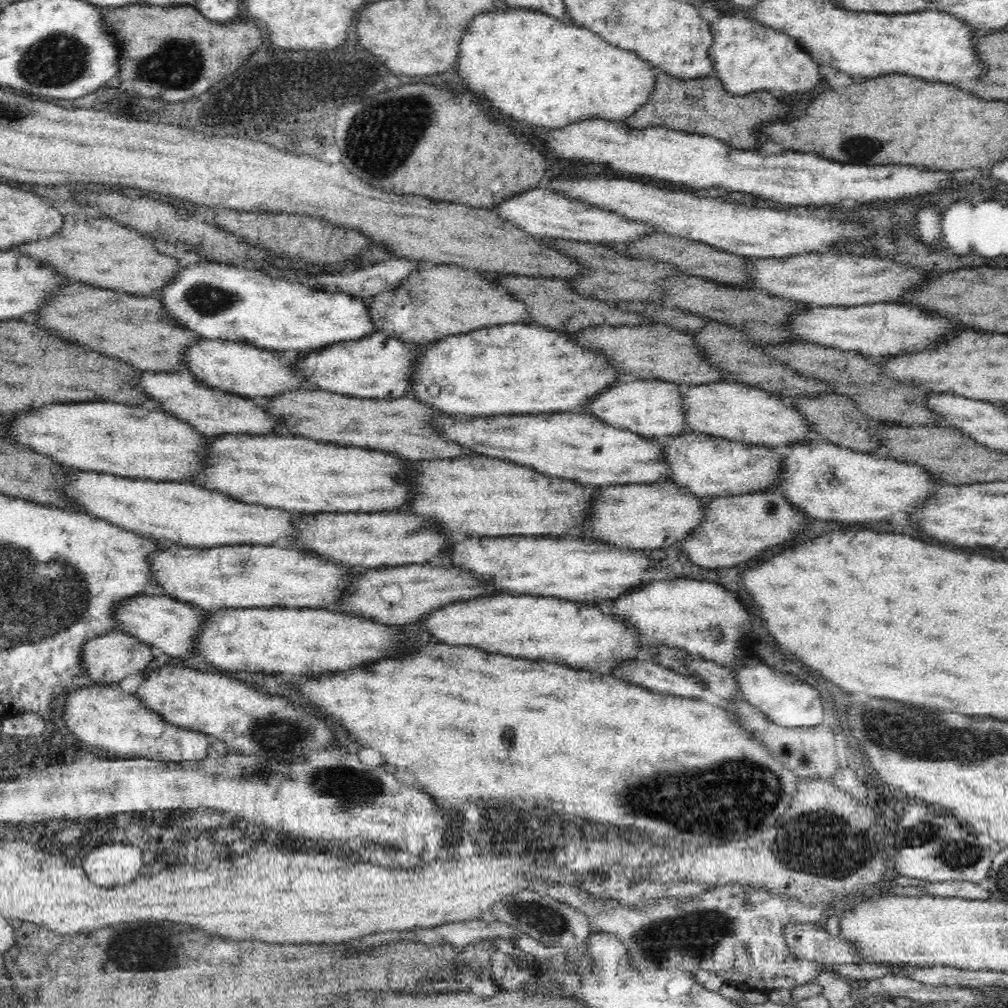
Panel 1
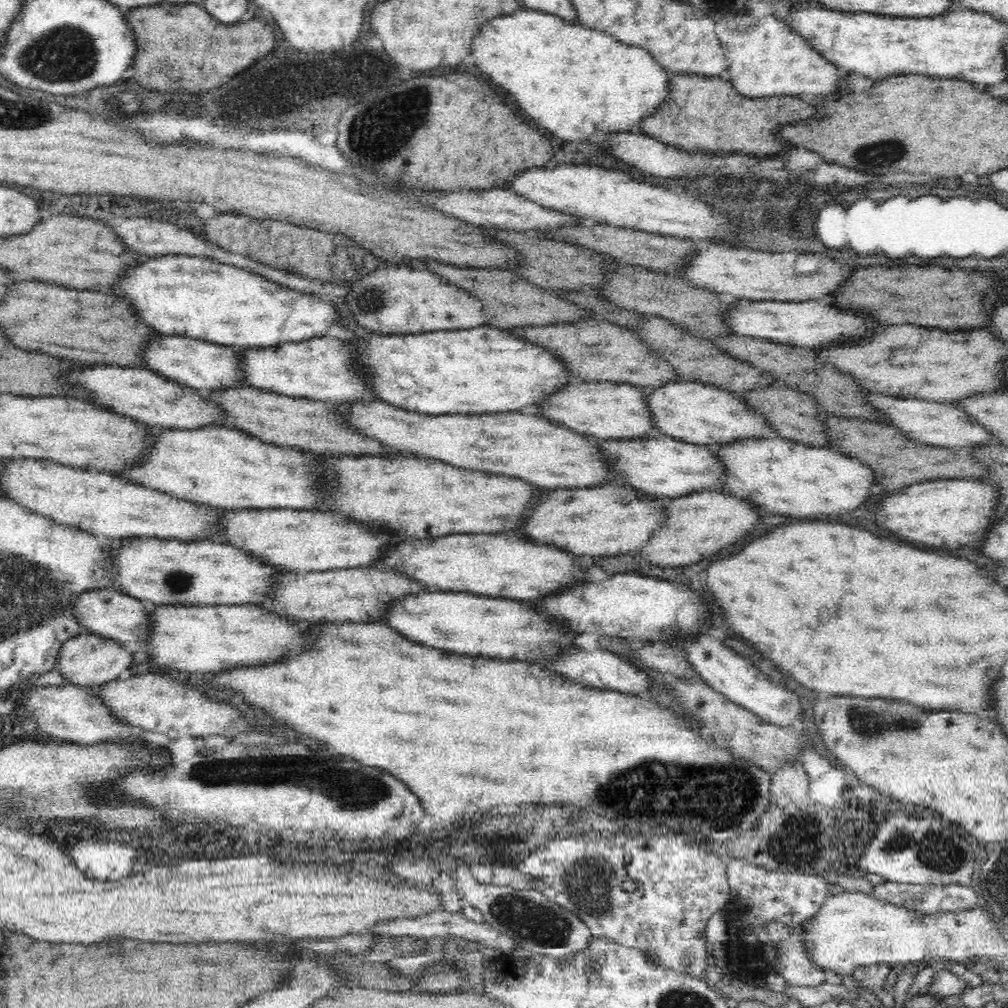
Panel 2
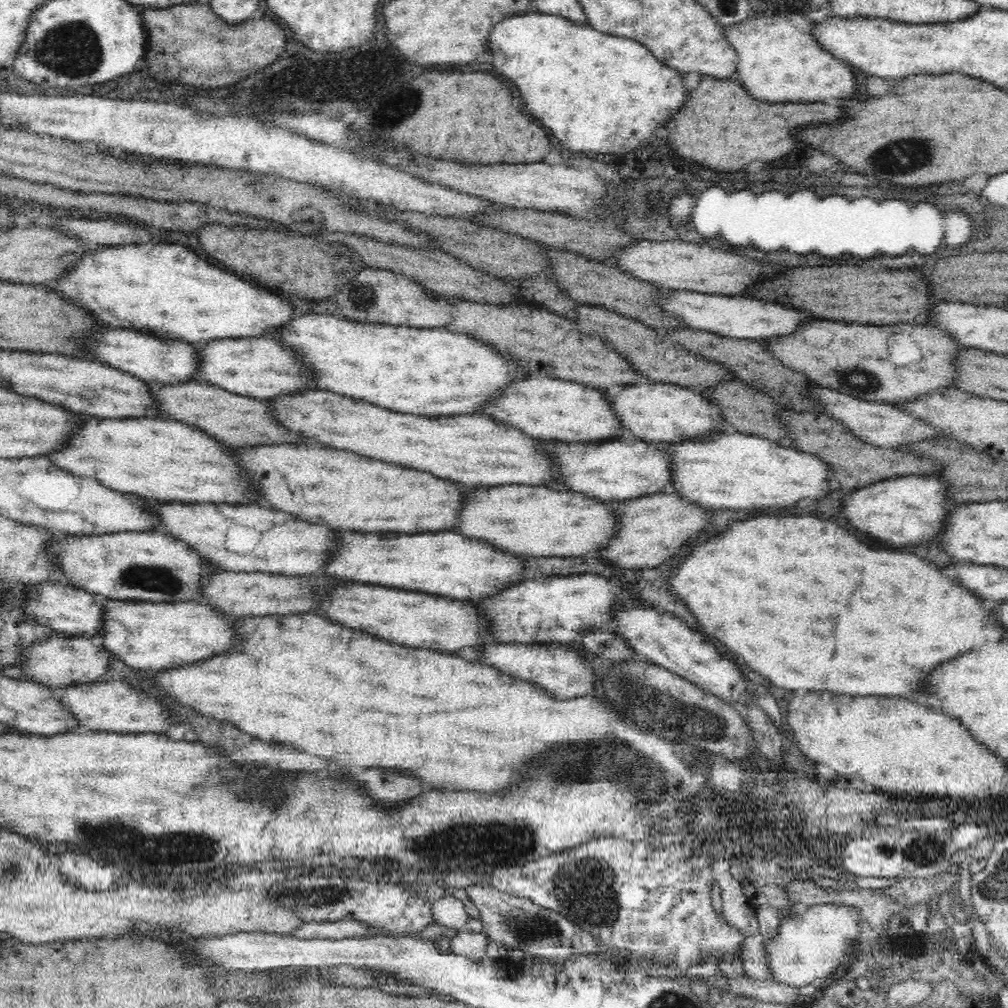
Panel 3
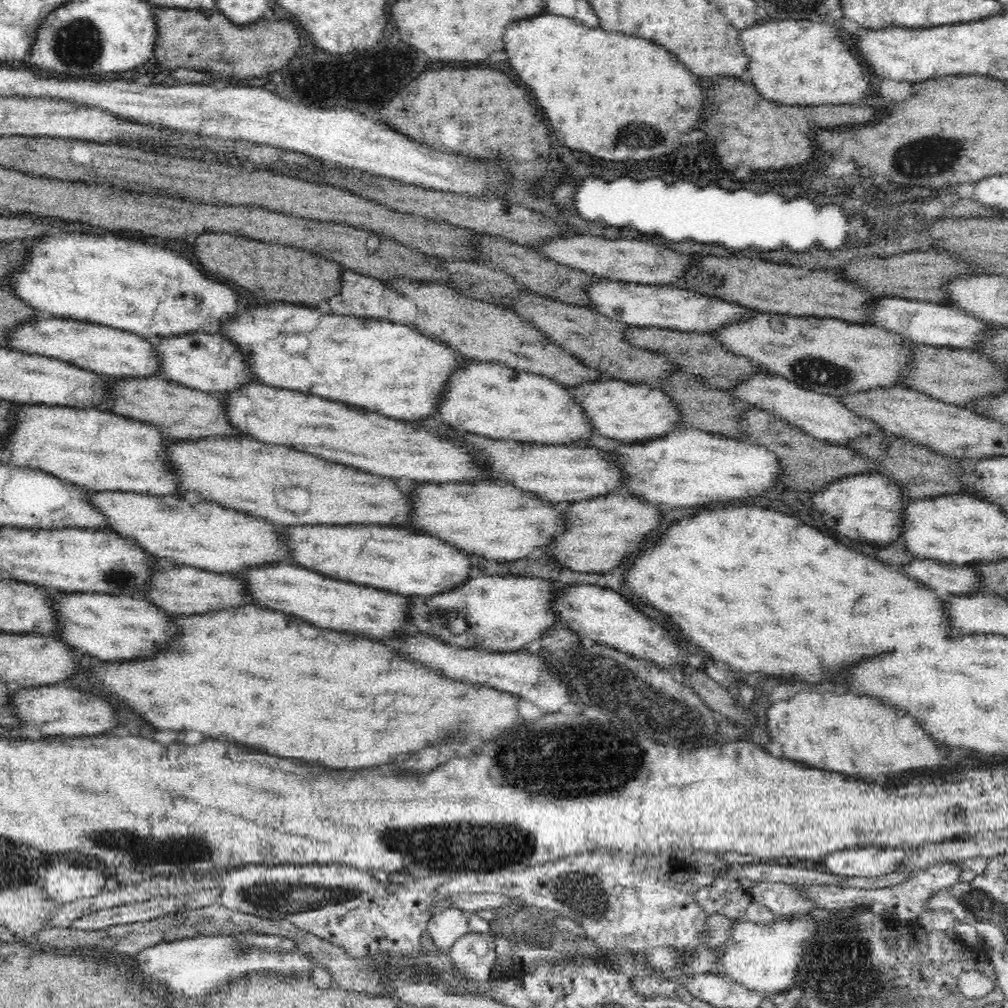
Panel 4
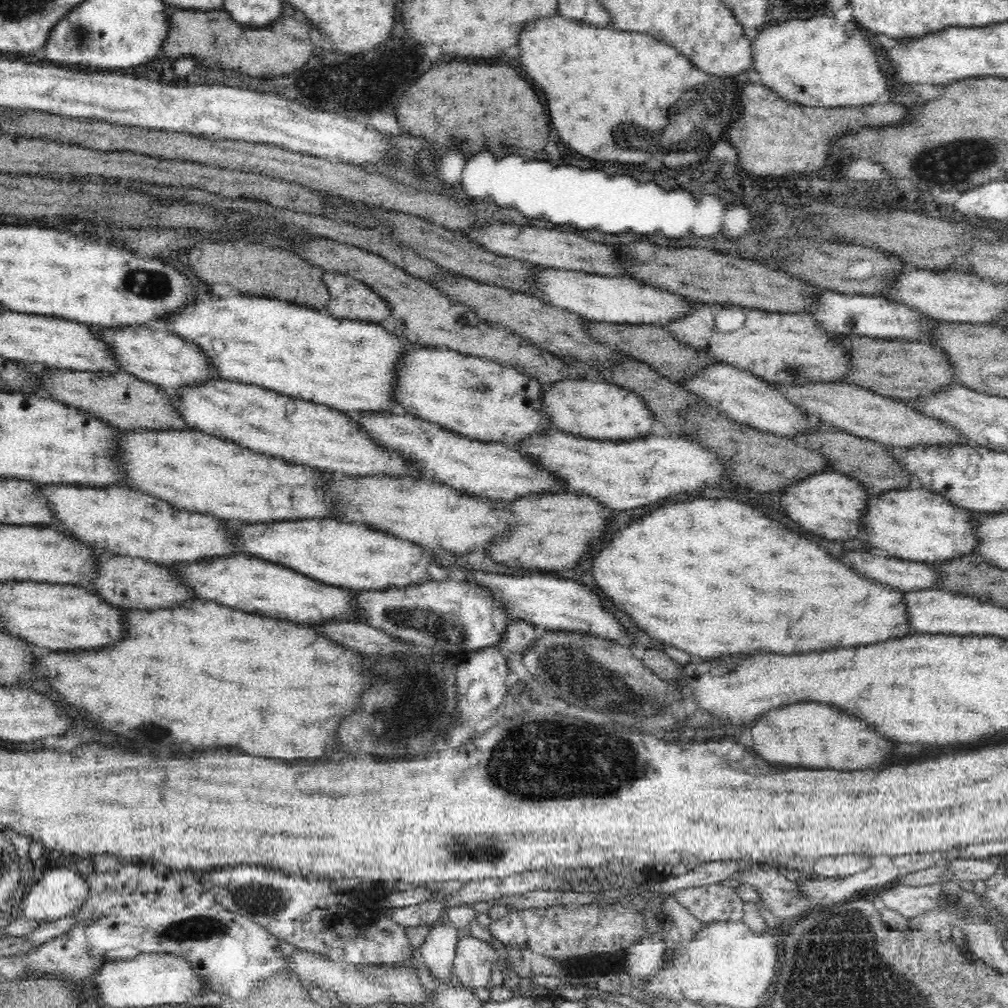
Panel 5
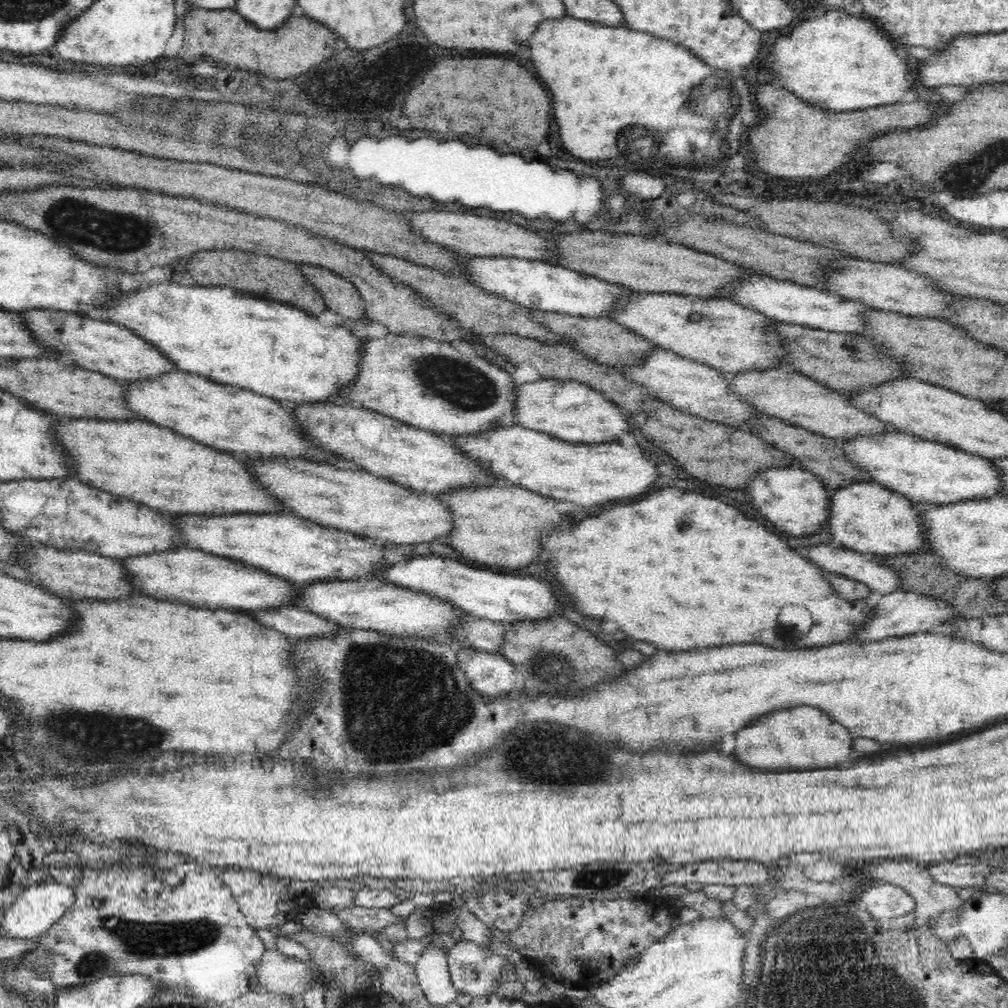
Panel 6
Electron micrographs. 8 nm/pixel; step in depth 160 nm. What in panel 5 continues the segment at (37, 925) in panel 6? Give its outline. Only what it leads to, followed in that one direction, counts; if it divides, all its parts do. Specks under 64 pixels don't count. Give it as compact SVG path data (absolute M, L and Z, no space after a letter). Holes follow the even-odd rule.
M52 868L50 872L39 870L34 886L29 891L30 894L24 902L26 916L30 916L30 919L58 920L70 916L90 896L90 881L88 877L64 868Z

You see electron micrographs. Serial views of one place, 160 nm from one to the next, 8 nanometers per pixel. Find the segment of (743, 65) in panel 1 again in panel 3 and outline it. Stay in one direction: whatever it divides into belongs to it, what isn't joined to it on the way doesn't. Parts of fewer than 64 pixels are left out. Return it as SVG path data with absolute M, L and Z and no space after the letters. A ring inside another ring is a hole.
M784 16L746 18L724 30L726 40L738 52L738 76L742 88L756 100L774 102L820 102L826 98L846 98L852 94L852 72L834 56L818 48L808 32L792 26Z

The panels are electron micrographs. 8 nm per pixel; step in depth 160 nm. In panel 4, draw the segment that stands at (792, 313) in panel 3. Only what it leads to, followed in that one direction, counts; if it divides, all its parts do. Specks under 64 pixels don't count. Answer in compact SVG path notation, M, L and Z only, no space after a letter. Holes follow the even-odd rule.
M604 279L600 284L592 284L588 288L592 297L592 308L610 319L628 323L630 326L657 326L679 331L696 331L707 335L716 334L724 326L750 322L756 314L764 313L746 305L725 301L722 297L714 297L699 293L682 285L671 286L658 284L638 284Z

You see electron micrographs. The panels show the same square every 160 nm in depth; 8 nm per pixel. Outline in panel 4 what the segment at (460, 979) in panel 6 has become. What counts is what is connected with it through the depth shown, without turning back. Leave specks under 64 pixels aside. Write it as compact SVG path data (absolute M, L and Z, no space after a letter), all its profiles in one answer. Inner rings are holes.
M489 931L463 934L448 950L452 963L466 977L487 979L493 973L496 939Z

